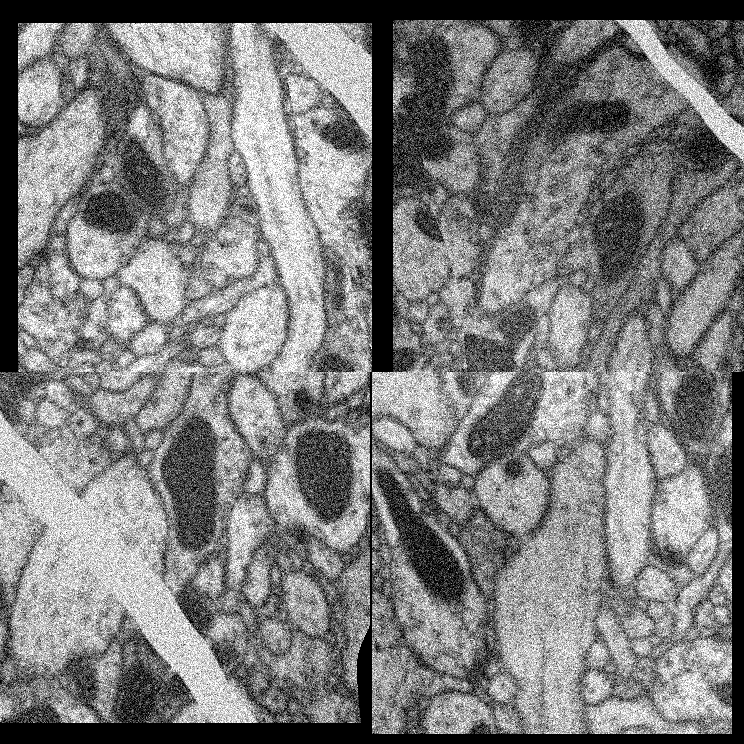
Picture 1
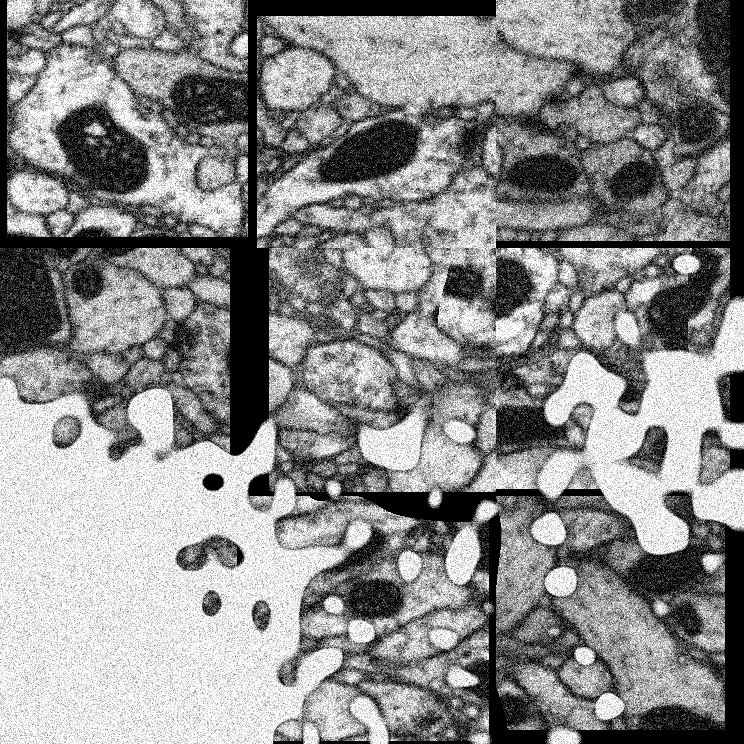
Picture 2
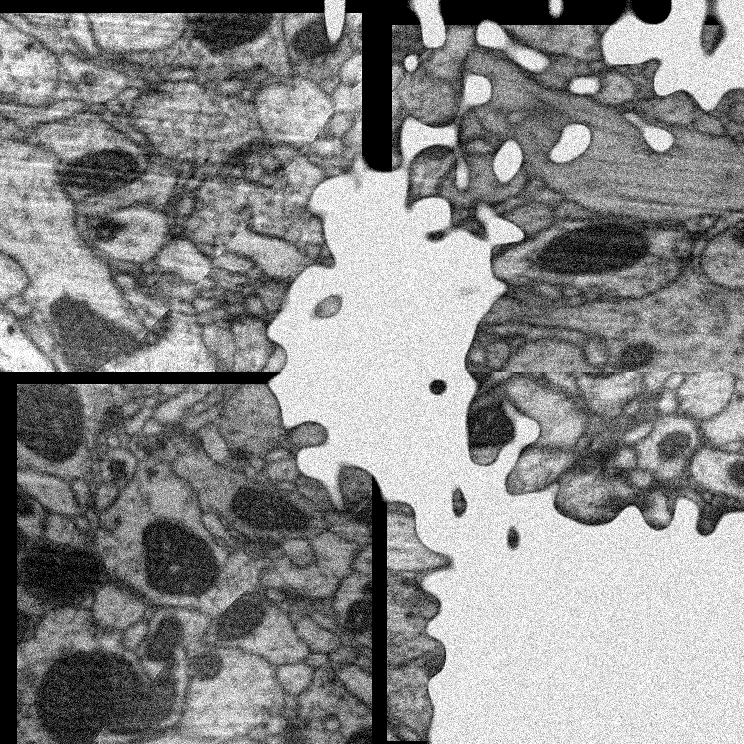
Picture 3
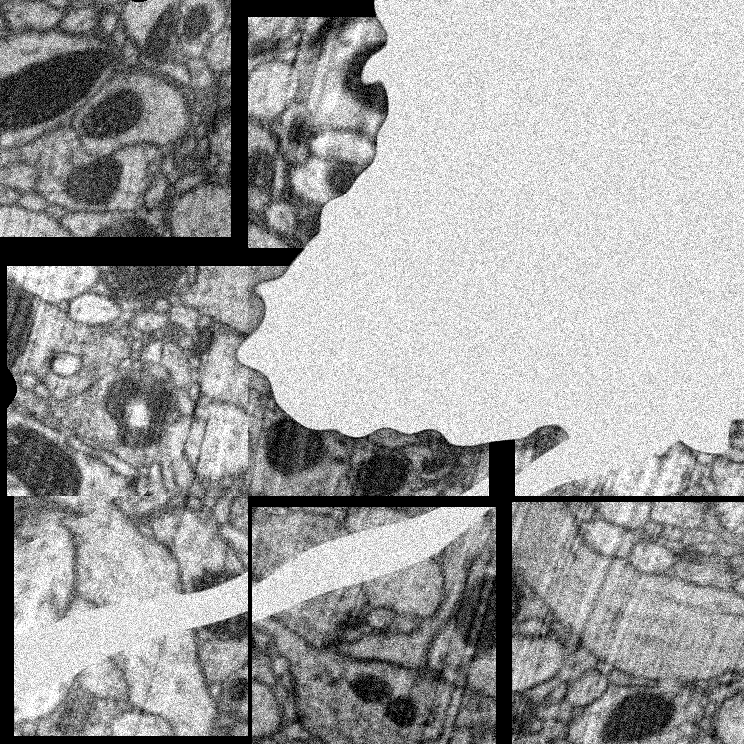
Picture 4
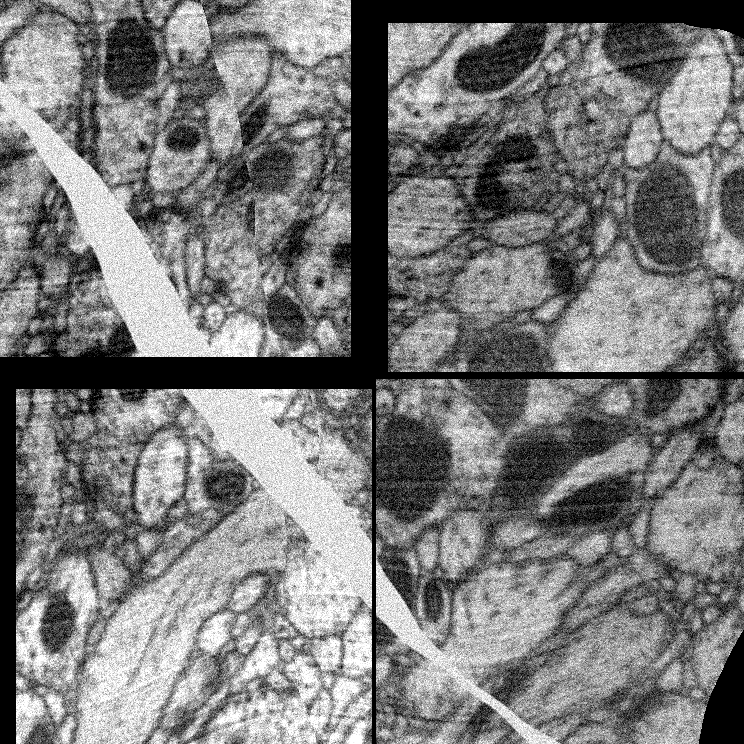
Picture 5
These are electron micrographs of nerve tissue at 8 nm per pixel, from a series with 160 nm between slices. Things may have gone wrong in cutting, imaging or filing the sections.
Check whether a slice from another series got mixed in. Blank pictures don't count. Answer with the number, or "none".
none

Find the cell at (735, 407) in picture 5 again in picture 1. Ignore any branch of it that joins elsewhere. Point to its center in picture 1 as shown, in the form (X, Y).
(307, 608)

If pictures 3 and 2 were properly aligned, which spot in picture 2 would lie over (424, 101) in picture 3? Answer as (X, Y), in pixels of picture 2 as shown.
(683, 232)

